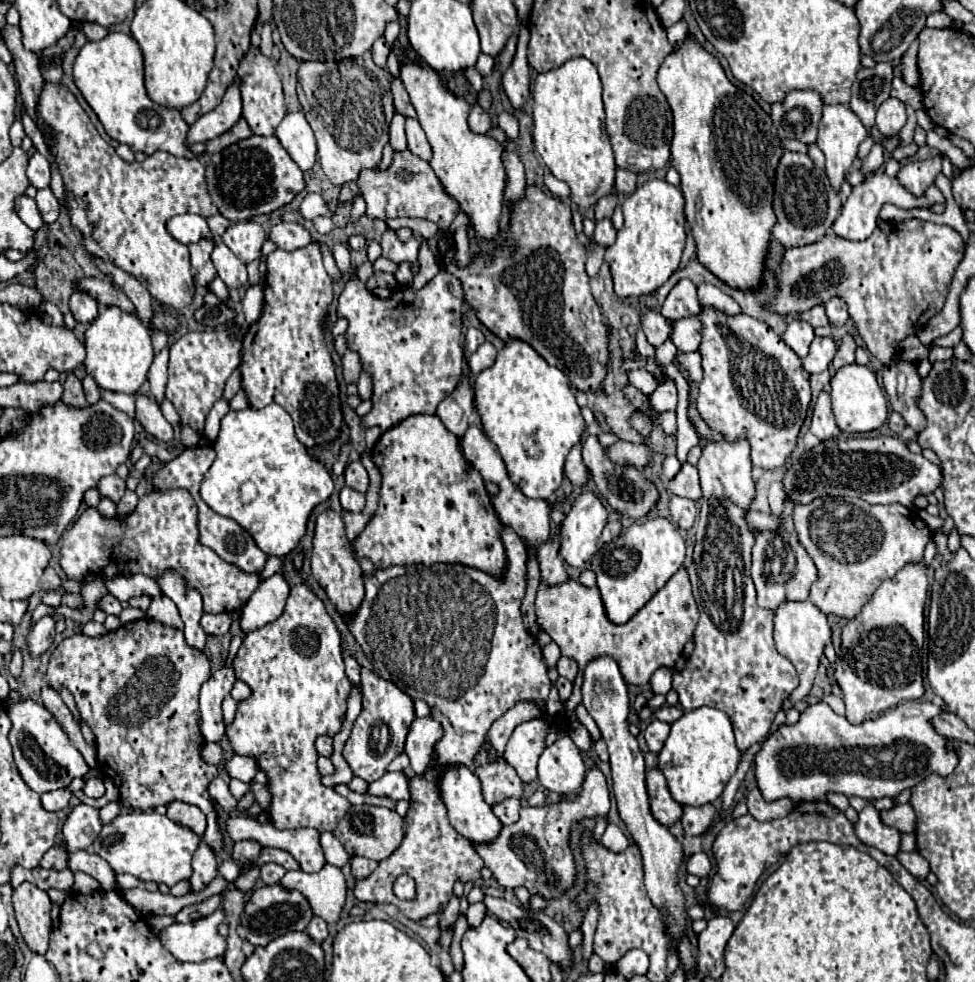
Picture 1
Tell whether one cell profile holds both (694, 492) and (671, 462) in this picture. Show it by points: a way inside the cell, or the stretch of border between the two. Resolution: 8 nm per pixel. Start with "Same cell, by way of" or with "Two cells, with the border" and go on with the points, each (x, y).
Two cells, with the border (668, 481), (671, 481), (681, 471), (683, 463)

